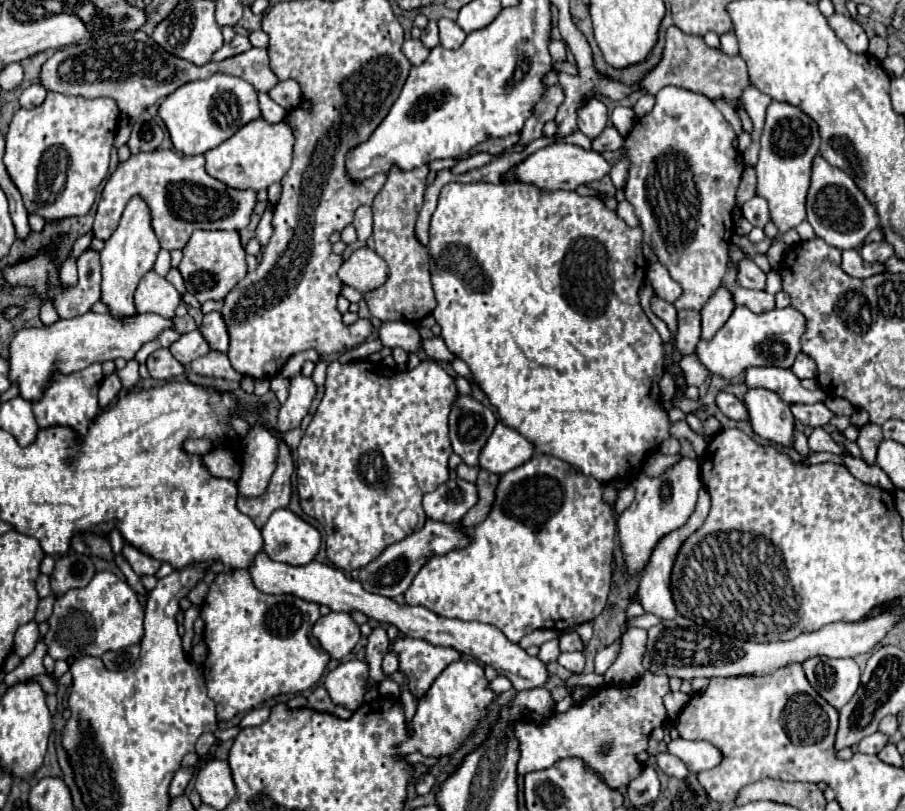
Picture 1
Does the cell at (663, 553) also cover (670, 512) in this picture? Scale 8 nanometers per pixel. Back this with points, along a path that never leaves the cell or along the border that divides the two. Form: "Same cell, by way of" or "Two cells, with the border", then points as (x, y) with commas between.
Two cells, with the border (642, 570), (647, 565), (658, 540), (668, 534), (668, 532), (677, 530), (680, 526), (686, 524), (697, 504)

